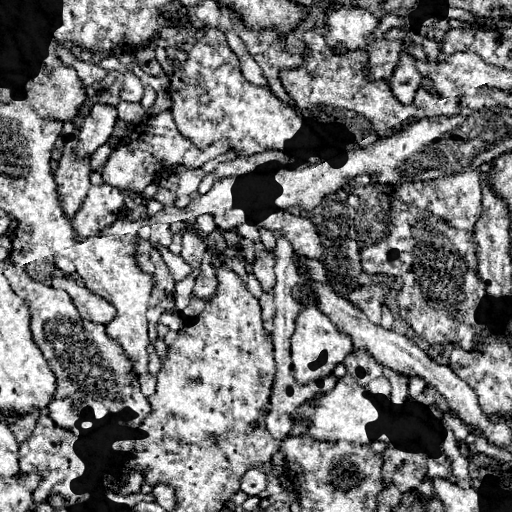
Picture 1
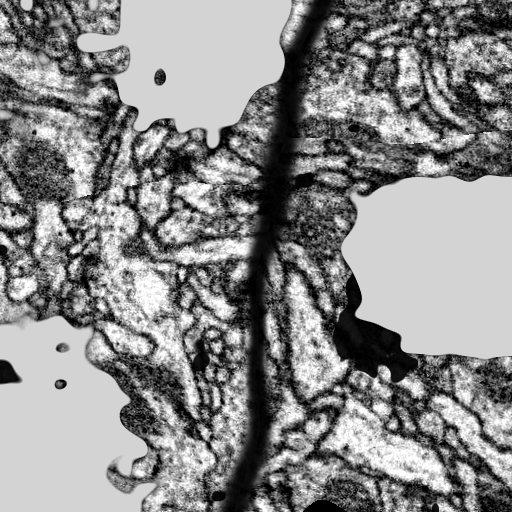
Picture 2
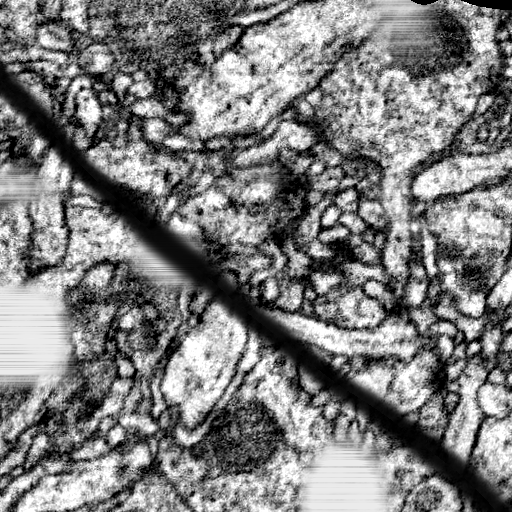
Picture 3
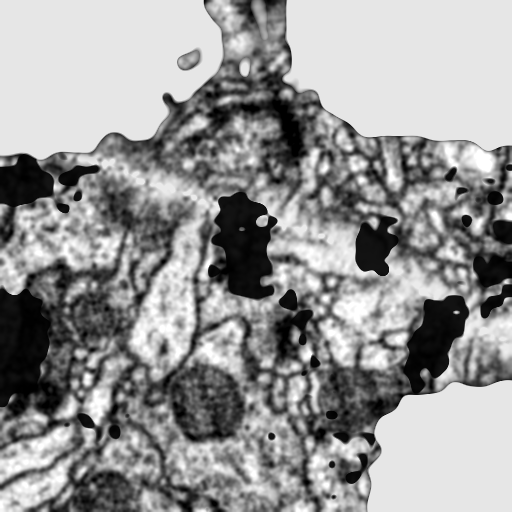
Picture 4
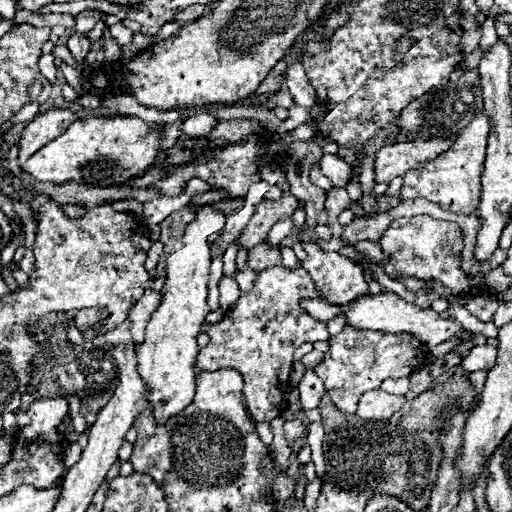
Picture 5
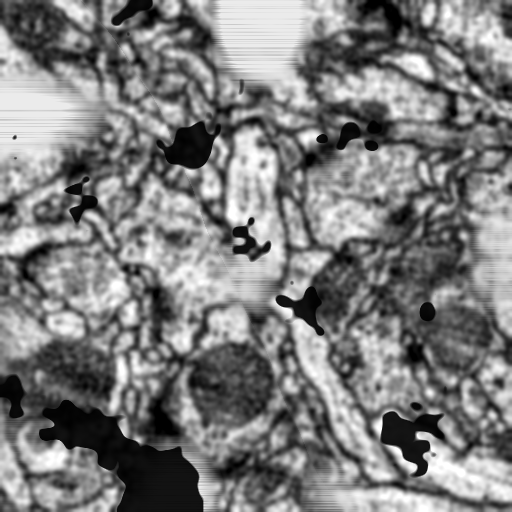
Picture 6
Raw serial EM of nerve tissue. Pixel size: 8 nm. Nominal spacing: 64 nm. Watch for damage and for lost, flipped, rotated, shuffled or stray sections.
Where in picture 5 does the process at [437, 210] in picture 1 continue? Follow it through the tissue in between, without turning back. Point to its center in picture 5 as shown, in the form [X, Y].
[96, 261]

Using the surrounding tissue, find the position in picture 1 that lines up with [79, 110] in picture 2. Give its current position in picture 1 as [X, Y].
[38, 83]

